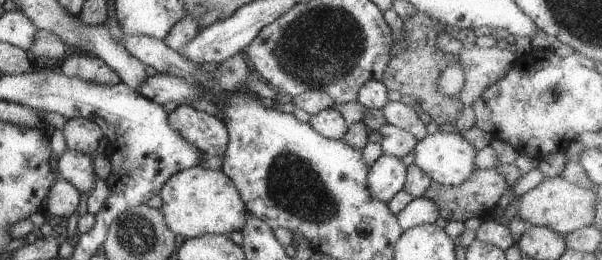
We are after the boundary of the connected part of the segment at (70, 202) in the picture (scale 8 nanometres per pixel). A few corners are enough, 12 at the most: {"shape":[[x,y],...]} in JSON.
{"shape":[[59,177],[47,193],[50,217],[68,218],[84,200]]}

